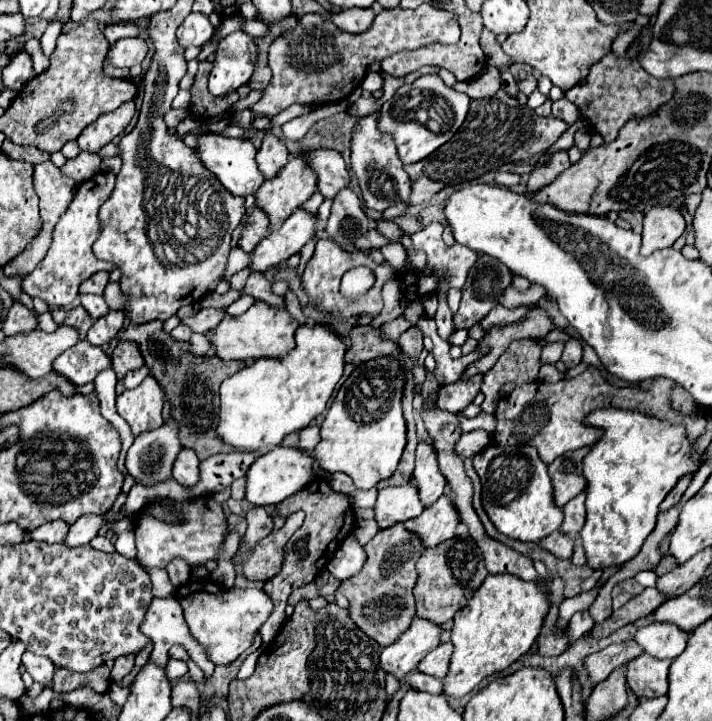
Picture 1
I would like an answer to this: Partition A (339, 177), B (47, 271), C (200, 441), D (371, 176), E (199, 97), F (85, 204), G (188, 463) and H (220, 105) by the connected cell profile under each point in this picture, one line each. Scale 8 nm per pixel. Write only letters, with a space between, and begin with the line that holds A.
A
B F
C
D
E H
G

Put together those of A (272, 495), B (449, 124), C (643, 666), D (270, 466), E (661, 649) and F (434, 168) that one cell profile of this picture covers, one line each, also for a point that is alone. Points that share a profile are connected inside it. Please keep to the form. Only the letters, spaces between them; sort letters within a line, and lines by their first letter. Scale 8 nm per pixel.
A D
B
C
E
F

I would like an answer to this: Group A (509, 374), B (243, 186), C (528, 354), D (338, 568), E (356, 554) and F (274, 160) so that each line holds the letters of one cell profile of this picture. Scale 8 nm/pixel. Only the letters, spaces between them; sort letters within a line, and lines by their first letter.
A C
B
D E
F

